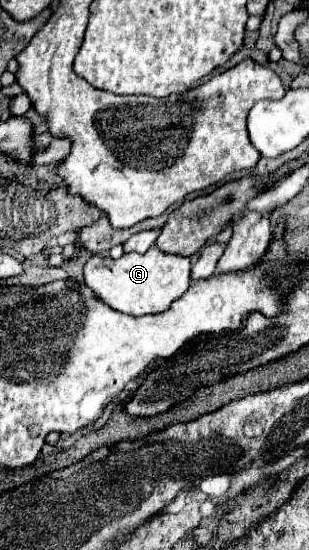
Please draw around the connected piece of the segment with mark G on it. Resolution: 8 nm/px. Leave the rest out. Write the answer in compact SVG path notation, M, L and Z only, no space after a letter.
M153 246L145 254L123 254L119 260L113 260L109 256L91 256L85 264L85 284L97 298L101 298L117 312L131 316L157 314L161 310L167 310L173 300L189 290L191 266L191 258L165 254L157 250L157 246Z

